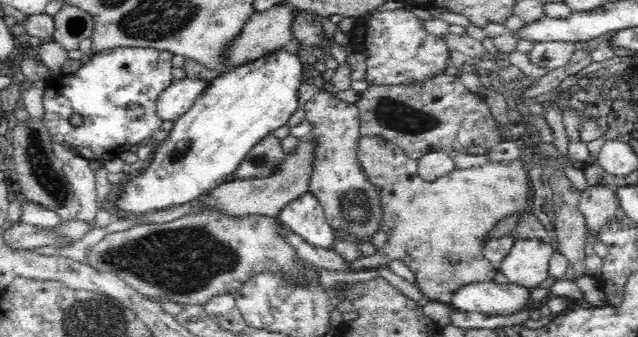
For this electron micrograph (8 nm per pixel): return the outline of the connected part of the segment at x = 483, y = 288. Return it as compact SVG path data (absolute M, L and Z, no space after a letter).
M493 281L471 283L457 289L450 306L458 311L506 317L524 309L535 311L532 304L526 305L531 292L526 287L510 282L507 284L498 284Z

